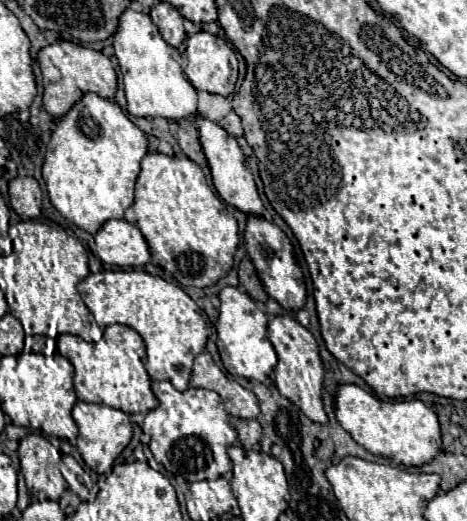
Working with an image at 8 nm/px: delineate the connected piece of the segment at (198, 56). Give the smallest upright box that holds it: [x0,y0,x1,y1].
[185,30,237,96]

